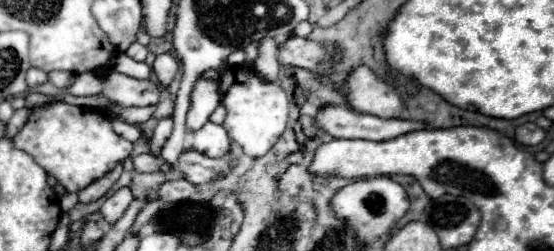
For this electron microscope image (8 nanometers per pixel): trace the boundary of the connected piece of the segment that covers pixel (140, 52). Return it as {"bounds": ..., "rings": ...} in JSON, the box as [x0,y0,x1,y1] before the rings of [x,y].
{"bounds":[125,41,149,61],"rings":[[[135,41],[135,43],[129,45],[129,49],[127,49],[125,53],[127,53],[131,59],[135,59],[135,61],[145,61],[145,57],[147,57],[149,51],[147,51],[145,45],[141,45],[139,41]]]}

